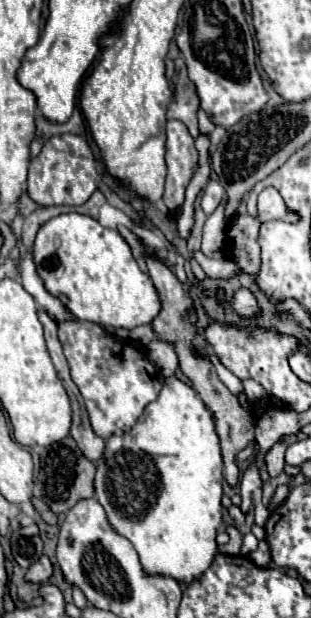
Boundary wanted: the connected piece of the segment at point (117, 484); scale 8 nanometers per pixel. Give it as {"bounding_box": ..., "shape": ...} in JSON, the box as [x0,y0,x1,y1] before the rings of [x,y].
{"bounding_box":[95,377,223,583],"shape":[[[169,377],[163,381],[163,387],[157,395],[155,401],[151,401],[143,415],[137,419],[137,423],[123,435],[113,435],[107,439],[107,447],[103,457],[95,463],[97,465],[97,475],[95,475],[95,493],[99,503],[103,505],[103,509],[107,511],[109,523],[113,525],[113,529],[117,533],[121,533],[123,537],[127,537],[135,551],[139,553],[139,559],[143,563],[143,569],[147,573],[165,573],[173,579],[177,579],[179,583],[185,581],[193,581],[193,577],[201,577],[201,573],[205,573],[205,569],[209,567],[209,561],[213,561],[213,557],[217,555],[217,543],[215,543],[215,535],[217,535],[217,527],[221,525],[221,495],[223,495],[223,459],[221,459],[221,447],[219,447],[219,435],[215,431],[215,417],[211,413],[211,409],[203,403],[203,399],[197,395],[197,391],[193,387],[189,387],[185,381],[177,379],[177,377]]]}

